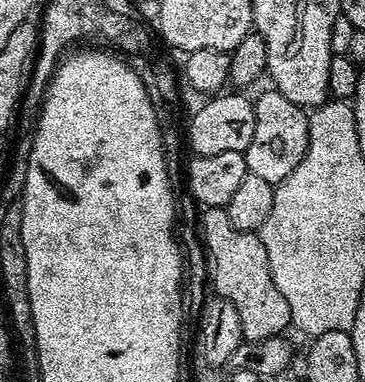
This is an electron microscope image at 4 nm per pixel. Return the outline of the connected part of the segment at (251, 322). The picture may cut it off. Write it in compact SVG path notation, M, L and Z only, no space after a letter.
M211 206L200 211L201 238L205 241L205 254L209 257L209 278L213 281L212 293L216 297L235 304L235 312L239 312L239 324L243 324L244 340L267 340L286 333L291 326L291 308L287 308L287 300L275 288L275 280L271 280L271 264L267 260L267 248L261 243L260 233L251 230L240 230L231 224L231 216L223 206Z

